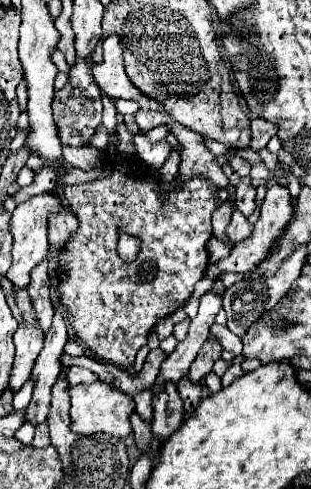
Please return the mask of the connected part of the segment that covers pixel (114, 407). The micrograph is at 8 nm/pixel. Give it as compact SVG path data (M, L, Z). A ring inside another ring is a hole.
M95 380L91 384L77 384L69 386L69 398L71 398L71 430L75 434L95 434L95 432L107 432L117 438L125 438L131 432L129 416L135 412L135 402L127 394L121 394L119 390L113 390L105 386L105 382Z

